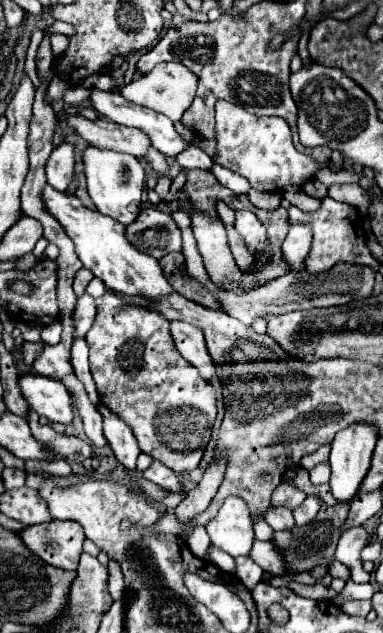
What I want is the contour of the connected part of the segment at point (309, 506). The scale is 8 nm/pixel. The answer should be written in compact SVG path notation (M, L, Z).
M307 496L307 500L305 500L299 508L293 510L295 524L297 524L297 526L303 526L303 524L311 522L311 520L317 516L319 508L321 508L321 500L319 500L317 496Z

